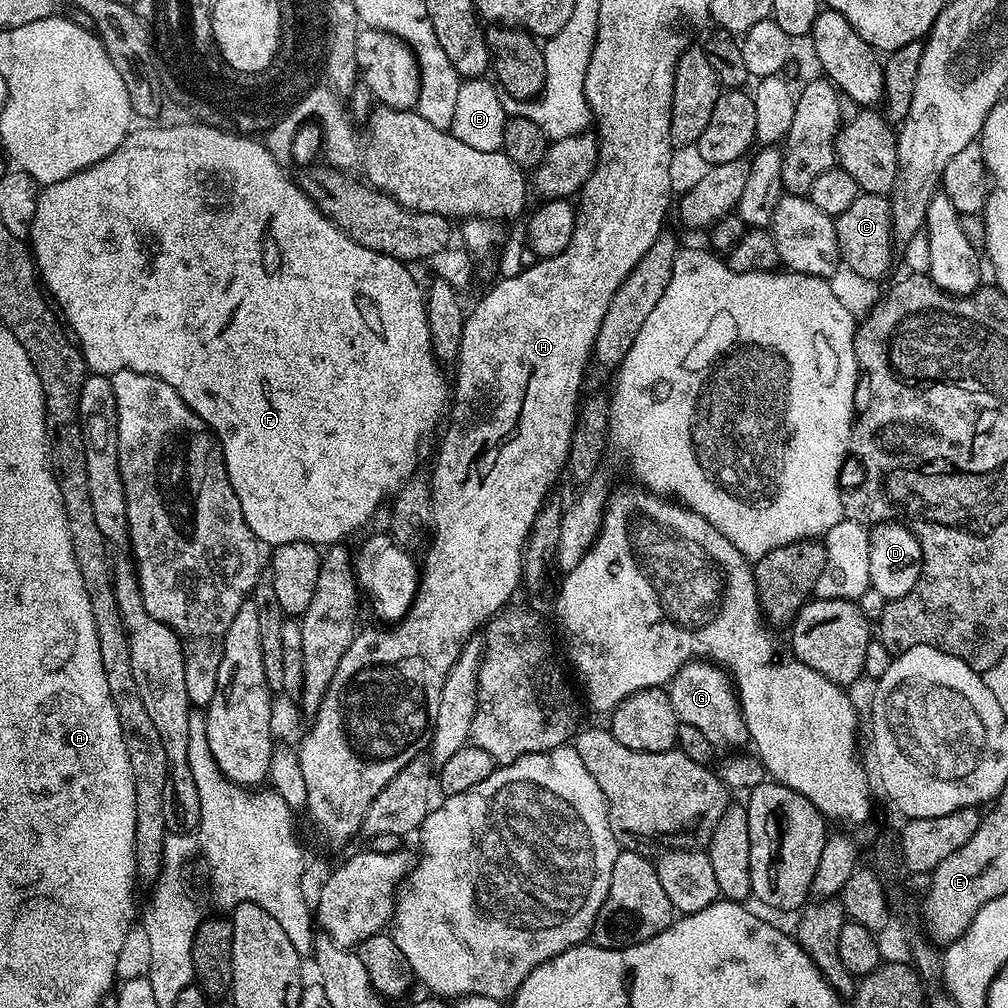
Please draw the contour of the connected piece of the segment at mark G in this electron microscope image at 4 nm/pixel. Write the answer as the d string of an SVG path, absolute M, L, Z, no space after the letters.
M693 660L678 670L666 691L676 711L677 721L702 730L714 746L736 750L749 743L744 715L740 713L740 697L723 668L703 660Z

